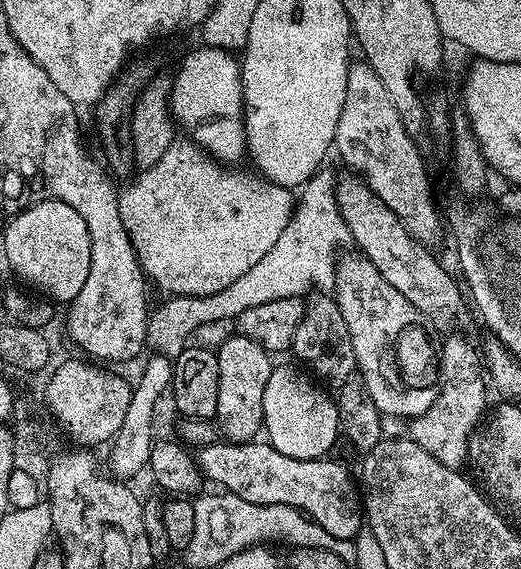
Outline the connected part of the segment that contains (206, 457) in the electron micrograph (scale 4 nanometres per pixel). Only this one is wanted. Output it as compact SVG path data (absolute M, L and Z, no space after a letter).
M219 440L213 442L211 446L201 447L197 451L198 466L202 469L202 474L210 482L215 482L215 487L221 488L227 494L235 494L240 496L240 500L248 500L248 504L288 504L292 508L301 510L307 518L313 518L316 524L320 524L320 528L324 528L324 532L332 532L332 536L340 536L340 540L353 540L359 532L364 529L364 513L363 499L360 493L359 483L350 475L350 470L346 466L341 466L338 462L333 462L333 457L324 458L293 458L292 456L284 456L284 452L276 452L276 448L270 445L266 440L251 440L249 442L228 442Z

